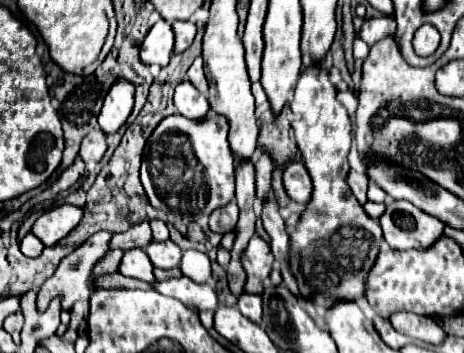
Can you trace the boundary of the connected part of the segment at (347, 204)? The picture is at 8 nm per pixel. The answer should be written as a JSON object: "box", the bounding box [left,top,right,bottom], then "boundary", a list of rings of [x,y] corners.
{"box":[290,64,382,308],"boundary":[[[310,64],[302,72],[290,108],[296,116],[292,122],[294,136],[314,184],[312,200],[290,238],[290,266],[300,292],[310,292],[314,304],[328,308],[332,302],[338,302],[338,298],[352,300],[364,294],[364,278],[380,252],[382,228],[348,190],[346,176],[352,122],[346,108],[336,100],[336,86],[330,82],[324,66]]]}

